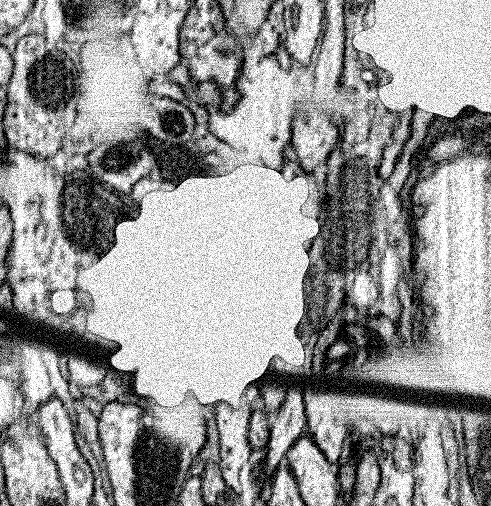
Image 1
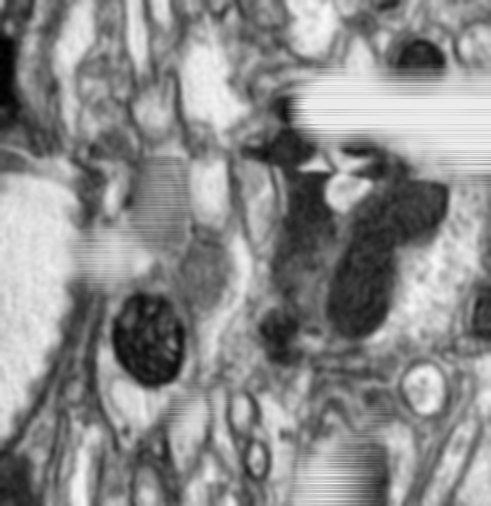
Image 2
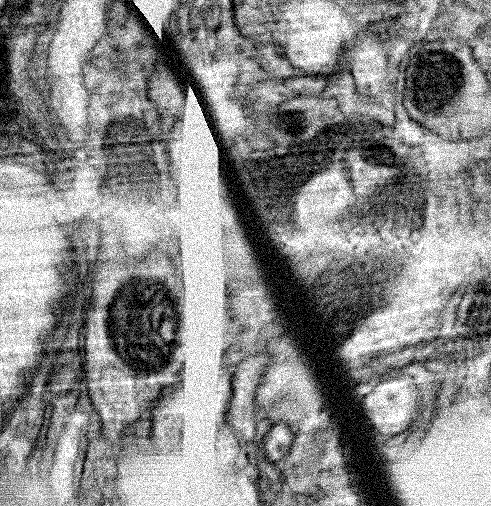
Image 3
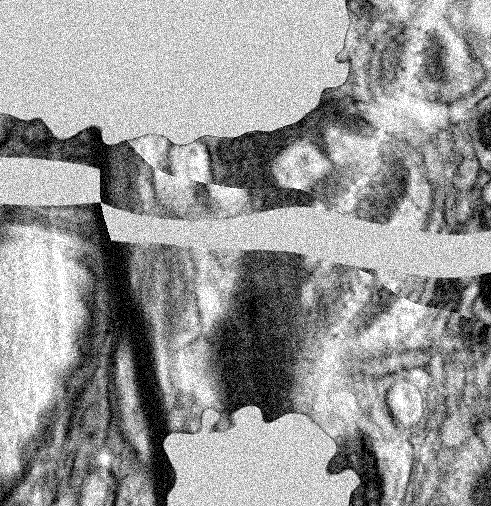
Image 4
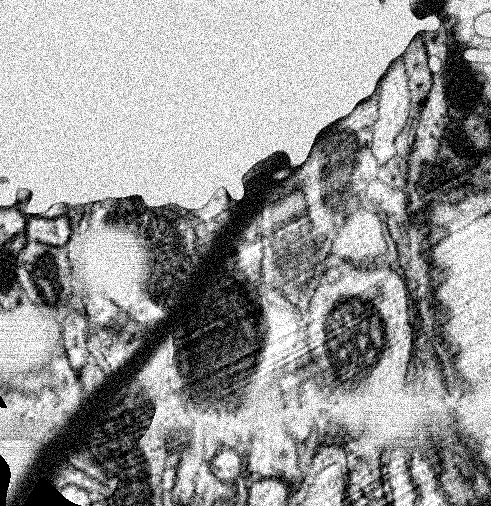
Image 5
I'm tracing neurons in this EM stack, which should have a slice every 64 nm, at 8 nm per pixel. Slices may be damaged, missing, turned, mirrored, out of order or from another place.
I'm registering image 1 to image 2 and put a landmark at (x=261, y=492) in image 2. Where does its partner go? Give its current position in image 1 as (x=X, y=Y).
(x=253, y=466)

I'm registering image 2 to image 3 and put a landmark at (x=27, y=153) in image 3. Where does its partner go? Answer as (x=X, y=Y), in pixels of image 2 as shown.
(x=61, y=168)

